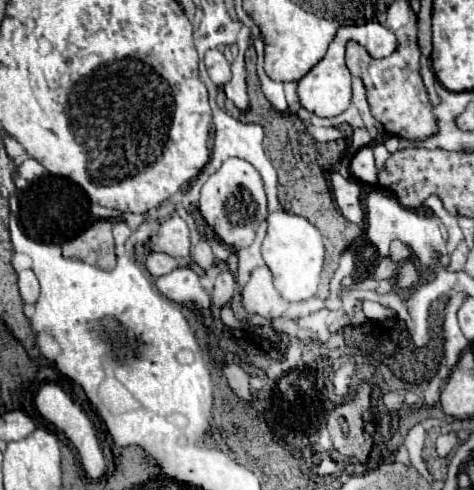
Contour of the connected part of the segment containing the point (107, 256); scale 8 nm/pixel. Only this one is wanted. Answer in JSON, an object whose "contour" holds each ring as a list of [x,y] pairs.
{"contour":[[[106,219],[96,221],[82,235],[64,243],[62,251],[64,251],[64,257],[80,259],[88,265],[96,265],[102,269],[112,269],[116,263],[112,223]]]}

